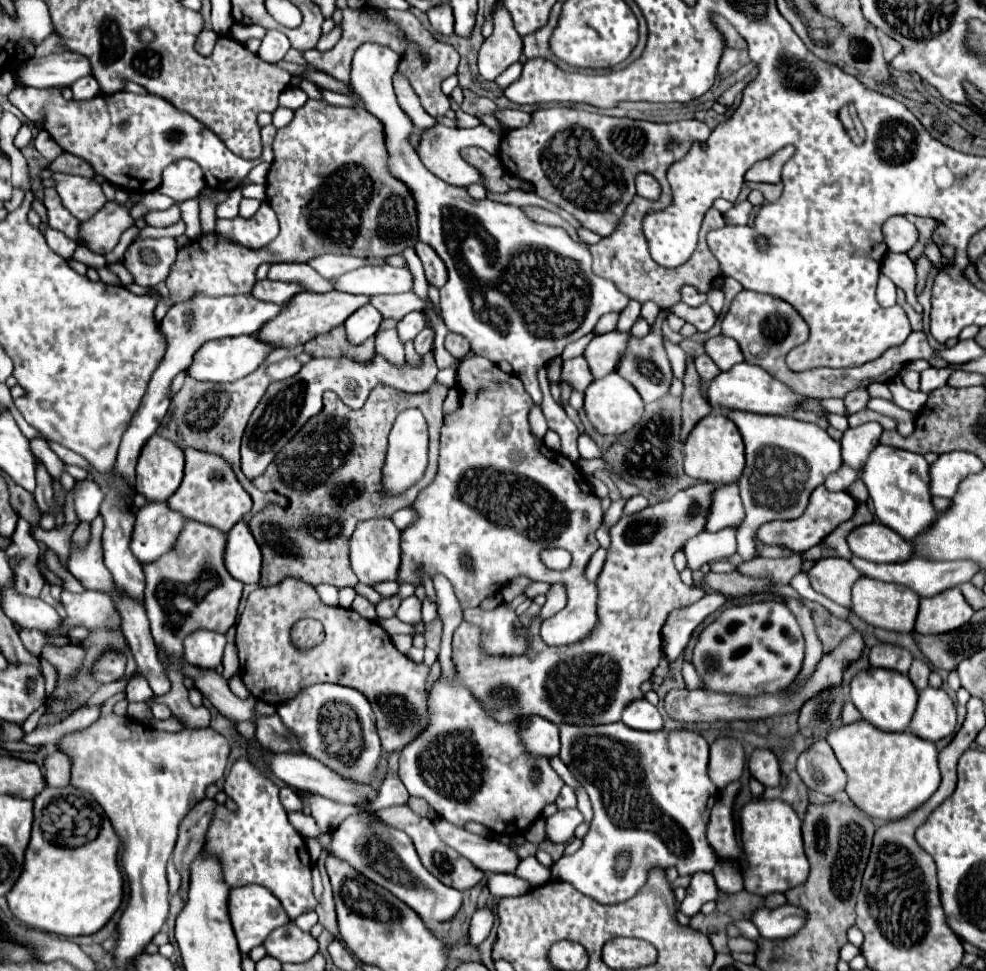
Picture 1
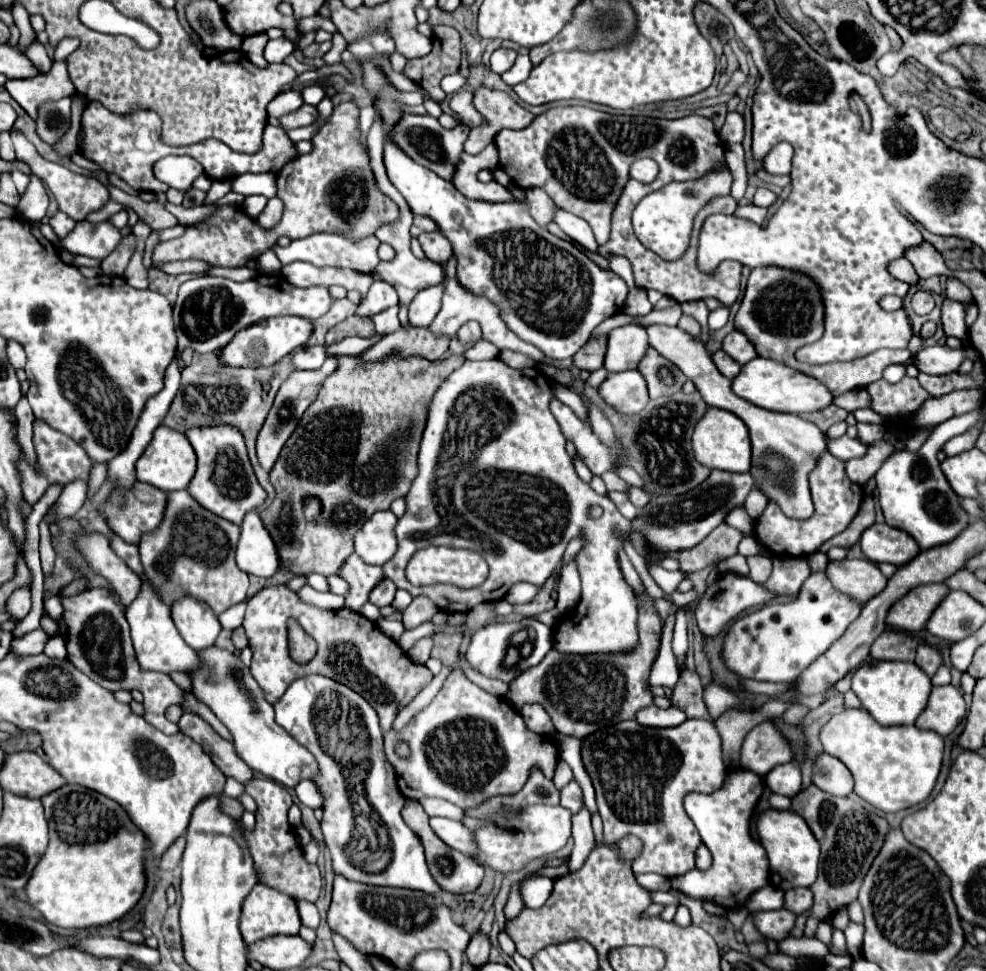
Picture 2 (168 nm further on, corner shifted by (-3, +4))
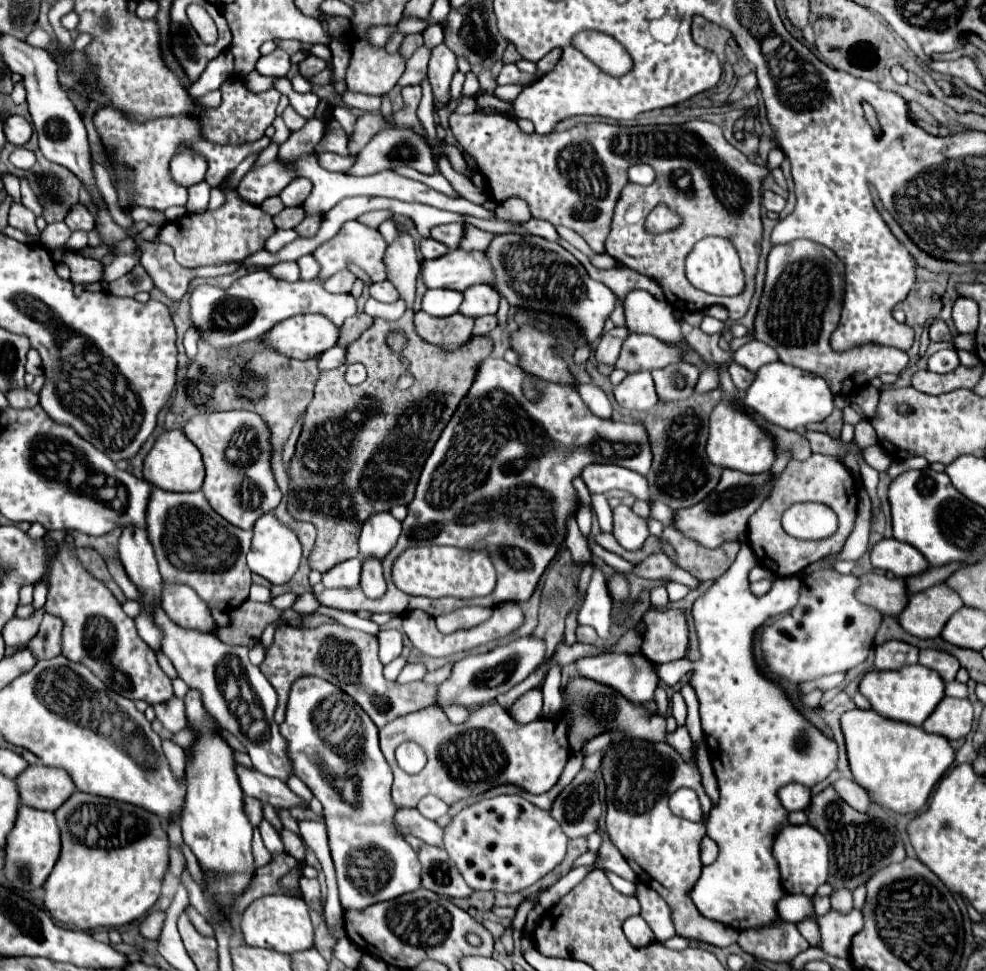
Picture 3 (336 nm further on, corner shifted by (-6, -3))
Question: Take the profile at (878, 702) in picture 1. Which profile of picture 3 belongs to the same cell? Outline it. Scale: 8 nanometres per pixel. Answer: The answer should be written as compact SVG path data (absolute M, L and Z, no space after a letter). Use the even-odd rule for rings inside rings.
M909 665L909 667L903 667L901 671L873 669L873 671L865 673L859 683L859 693L869 699L873 711L877 711L879 715L883 715L887 719L911 723L915 727L921 727L923 721L933 713L937 703L945 697L943 689L945 689L943 679L935 671L931 671L923 665Z

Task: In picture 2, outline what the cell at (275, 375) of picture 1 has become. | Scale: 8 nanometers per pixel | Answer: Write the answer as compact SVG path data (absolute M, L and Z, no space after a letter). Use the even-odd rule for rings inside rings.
M306 346L294 352L294 364L298 370L316 370L328 358L326 346Z

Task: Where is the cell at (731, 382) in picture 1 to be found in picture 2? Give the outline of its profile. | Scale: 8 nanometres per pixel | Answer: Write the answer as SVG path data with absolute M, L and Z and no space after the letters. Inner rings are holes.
M754 358L746 366L742 366L740 376L732 380L732 390L742 396L744 400L764 408L764 410L774 410L774 412L788 412L788 414L804 414L804 412L816 412L824 410L826 406L832 404L832 394L830 390L816 378L806 376L802 372L796 372L794 368L772 360L772 358Z

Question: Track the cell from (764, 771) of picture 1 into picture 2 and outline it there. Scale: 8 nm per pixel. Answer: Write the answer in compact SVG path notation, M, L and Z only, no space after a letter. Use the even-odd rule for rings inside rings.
M794 762L788 764L780 764L776 768L772 768L766 776L766 786L780 796L788 796L794 798L800 792L802 786L802 776L800 776L800 766Z

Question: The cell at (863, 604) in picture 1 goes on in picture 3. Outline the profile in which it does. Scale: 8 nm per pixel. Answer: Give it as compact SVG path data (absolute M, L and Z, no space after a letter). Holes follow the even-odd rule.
M941 583L913 595L903 613L897 615L897 621L907 633L921 639L933 639L941 635L947 619L961 607L963 601L959 595Z

